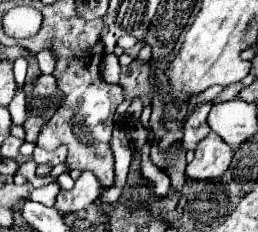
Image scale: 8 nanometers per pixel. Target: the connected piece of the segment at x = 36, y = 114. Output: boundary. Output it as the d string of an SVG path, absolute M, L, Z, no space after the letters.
M42 73L42 77L38 79L36 87L32 89L32 93L26 95L28 99L28 119L24 121L24 129L26 129L26 141L36 143L44 123L58 111L58 107L64 101L64 93L60 91L56 79L46 73Z

